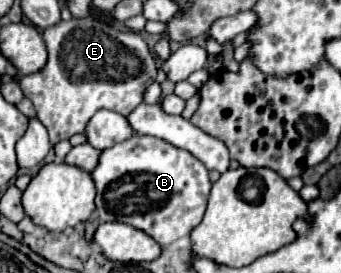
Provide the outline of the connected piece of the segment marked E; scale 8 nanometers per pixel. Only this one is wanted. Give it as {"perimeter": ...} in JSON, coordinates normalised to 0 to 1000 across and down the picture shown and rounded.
{"perimeter":[[[211,66],[211,73],[176,73],[158,95],[141,95],[129,117],[129,154],[141,168],[141,234],[106,264],[65,278],[59,322],[82,366],[94,366],[111,440],[135,462],[147,491],[147,520],[164,527],[176,513],[199,513],[211,491],[246,484],[258,440],[282,418],[293,396],[334,403],[346,418],[381,418],[411,374],[428,315],[440,315],[457,286],[457,212],[446,205],[434,161],[381,110],[352,110],[328,88],[287,81],[276,66]]]}

